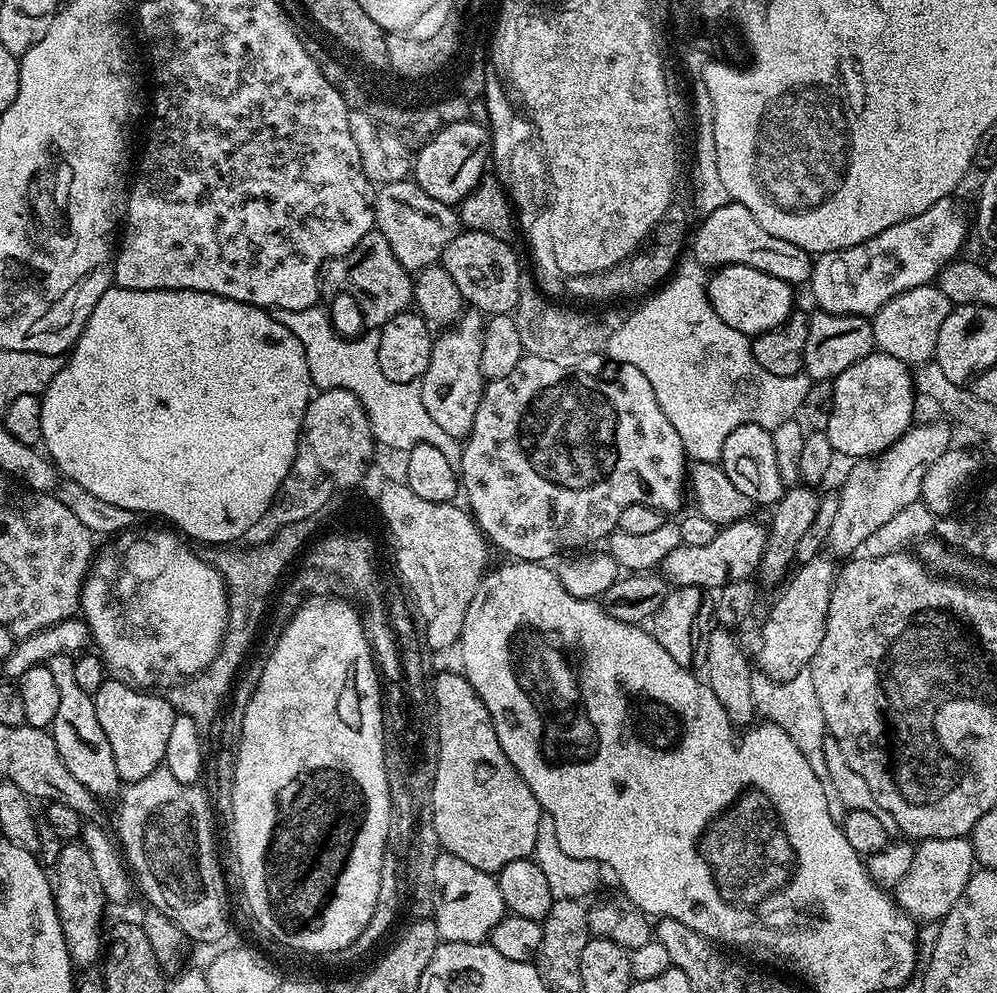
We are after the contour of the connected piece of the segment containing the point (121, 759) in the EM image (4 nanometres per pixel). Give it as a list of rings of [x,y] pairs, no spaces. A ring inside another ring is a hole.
[[[108,678],[96,691],[94,699],[98,723],[110,742],[110,750],[114,750],[114,766],[118,766],[118,774],[125,785],[146,778],[146,774],[163,765],[166,742],[170,739],[170,729],[174,727],[178,715],[167,698]]]

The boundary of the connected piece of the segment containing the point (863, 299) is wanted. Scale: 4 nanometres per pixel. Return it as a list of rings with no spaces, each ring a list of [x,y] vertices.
[[[949,198],[934,202],[930,210],[914,218],[906,218],[906,222],[898,222],[898,226],[890,226],[882,230],[882,234],[874,234],[874,238],[866,238],[866,242],[858,242],[858,246],[819,253],[812,266],[810,281],[812,296],[816,299],[815,307],[821,312],[830,314],[850,314],[868,318],[879,308],[886,306],[890,298],[906,290],[914,290],[923,284],[932,284],[936,275],[940,273],[940,269],[955,253],[952,251],[963,242],[964,235],[968,232],[968,224],[964,221],[964,216],[954,201],[955,199]]]

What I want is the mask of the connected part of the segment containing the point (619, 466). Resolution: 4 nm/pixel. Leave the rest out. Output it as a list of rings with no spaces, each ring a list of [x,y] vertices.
[[[525,355],[524,359],[506,374],[506,378],[489,380],[484,385],[482,402],[478,406],[478,414],[474,414],[474,426],[468,431],[461,450],[461,466],[458,471],[462,483],[462,496],[468,499],[467,507],[484,533],[493,549],[501,548],[505,557],[513,561],[530,560],[533,562],[548,562],[551,556],[564,552],[567,548],[584,550],[595,540],[603,541],[617,531],[616,523],[622,515],[622,510],[631,504],[654,506],[660,512],[671,514],[686,504],[686,453],[682,446],[682,438],[678,438],[678,430],[670,426],[670,418],[662,414],[662,406],[658,406],[658,398],[654,398],[654,386],[650,386],[650,378],[638,370],[638,366],[619,364],[603,355],[585,356],[575,362],[565,362],[563,359],[547,360],[537,356]]]

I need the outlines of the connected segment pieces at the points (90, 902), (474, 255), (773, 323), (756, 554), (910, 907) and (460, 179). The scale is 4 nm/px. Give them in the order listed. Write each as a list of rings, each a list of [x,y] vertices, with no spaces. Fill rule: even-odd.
[[[64,842],[59,845],[60,853],[56,856],[56,873],[51,873],[50,879],[53,883],[52,893],[54,902],[58,910],[58,922],[62,926],[62,934],[66,938],[66,950],[70,954],[73,965],[77,969],[84,968],[87,964],[92,964],[101,959],[102,956],[102,928],[100,923],[104,920],[104,908],[106,901],[102,894],[102,885],[98,882],[98,877],[94,871],[94,865],[90,859],[90,854],[84,849],[83,843]]]
[[[461,230],[446,246],[442,263],[446,274],[454,278],[454,283],[458,286],[465,305],[489,317],[503,316],[515,309],[522,273],[512,246],[507,240],[494,238],[494,234],[467,230]]]
[[[728,264],[713,271],[711,276],[706,287],[718,318],[722,318],[726,326],[734,326],[734,330],[738,330],[743,336],[755,338],[766,330],[774,330],[782,326],[782,322],[786,322],[794,311],[793,285],[787,284],[782,278],[762,274],[762,270],[754,270],[741,264]]]
[[[756,518],[726,524],[707,546],[686,546],[681,543],[670,550],[662,565],[662,576],[669,585],[677,588],[698,586],[705,590],[718,590],[724,584],[755,577],[767,542],[768,529],[763,523],[760,525]]]
[[[962,836],[930,838],[919,841],[915,849],[914,862],[910,862],[906,878],[902,878],[900,885],[894,889],[894,899],[901,910],[913,920],[939,922],[946,914],[950,914],[950,906],[958,902],[958,898],[966,890],[966,882],[977,867],[972,841]]]
[[[470,118],[447,124],[417,149],[412,178],[420,189],[443,204],[456,206],[476,188],[491,159],[491,131],[481,124]]]

